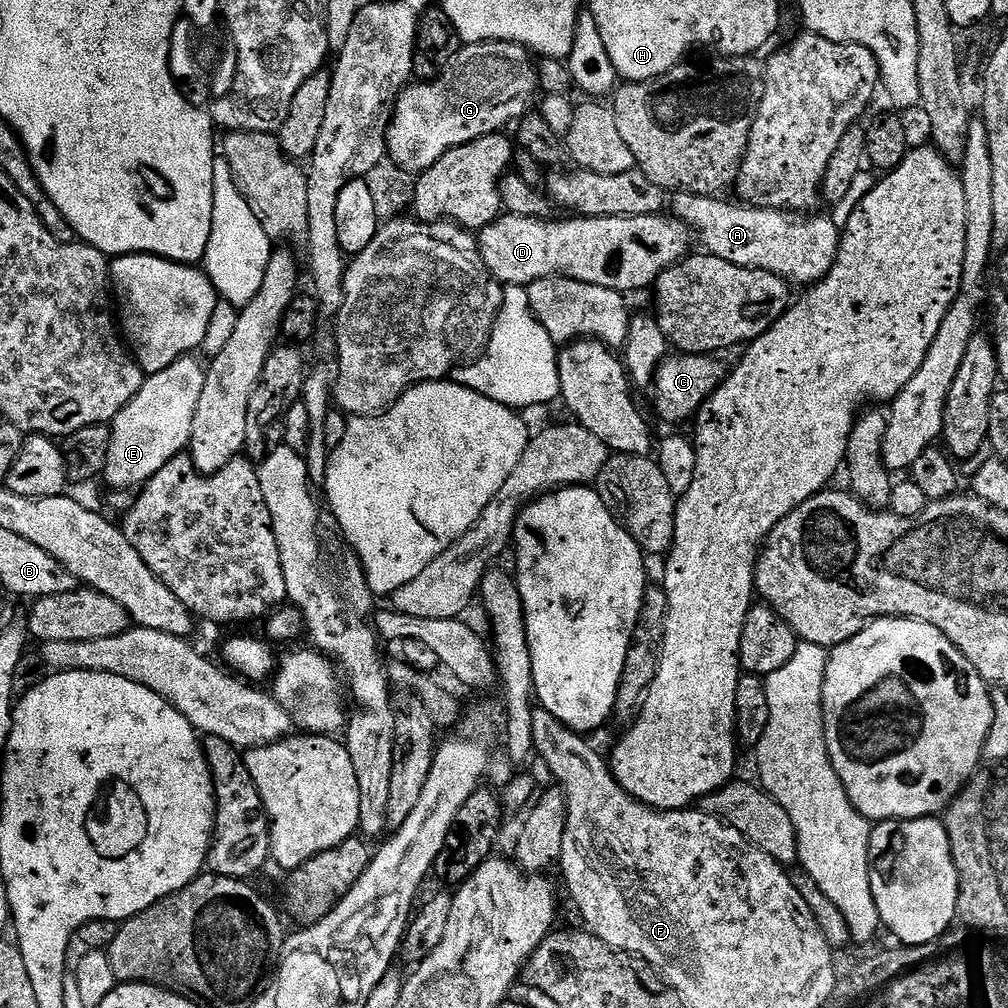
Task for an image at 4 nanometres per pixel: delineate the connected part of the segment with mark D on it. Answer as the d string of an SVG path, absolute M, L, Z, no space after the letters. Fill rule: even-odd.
M502 214L485 228L479 229L478 243L484 265L490 274L501 284L532 284L535 280L561 276L578 282L586 282L594 286L606 286L606 290L614 290L621 294L640 292L643 288L651 289L656 279L675 264L689 255L688 247L692 244L694 233L685 224L668 214L655 216L581 216L576 220L539 220L538 218L522 218Z

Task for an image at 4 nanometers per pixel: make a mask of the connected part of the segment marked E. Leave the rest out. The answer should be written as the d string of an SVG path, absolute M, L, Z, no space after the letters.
M196 358L175 360L173 364L166 366L166 370L148 376L142 390L138 390L138 394L134 394L132 401L112 419L110 450L106 454L106 466L102 477L103 483L109 484L109 489L139 489L147 480L154 478L154 474L158 474L158 470L162 470L166 462L170 462L188 448L194 426L194 410L198 410L198 398L202 398L206 371L203 363L200 365L198 361L192 359Z

